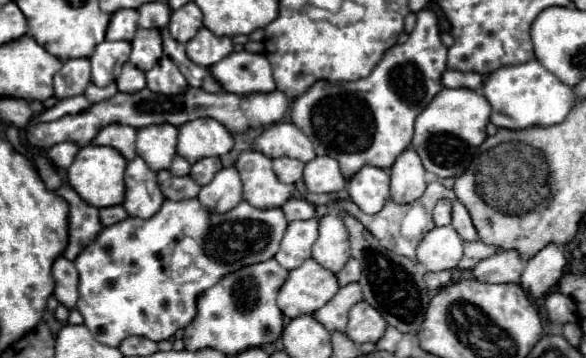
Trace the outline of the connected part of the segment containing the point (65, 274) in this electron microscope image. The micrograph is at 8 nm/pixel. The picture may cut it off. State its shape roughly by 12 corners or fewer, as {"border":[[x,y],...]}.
{"border":[[63,255],[53,263],[55,297],[73,309],[77,293],[75,263]]}

